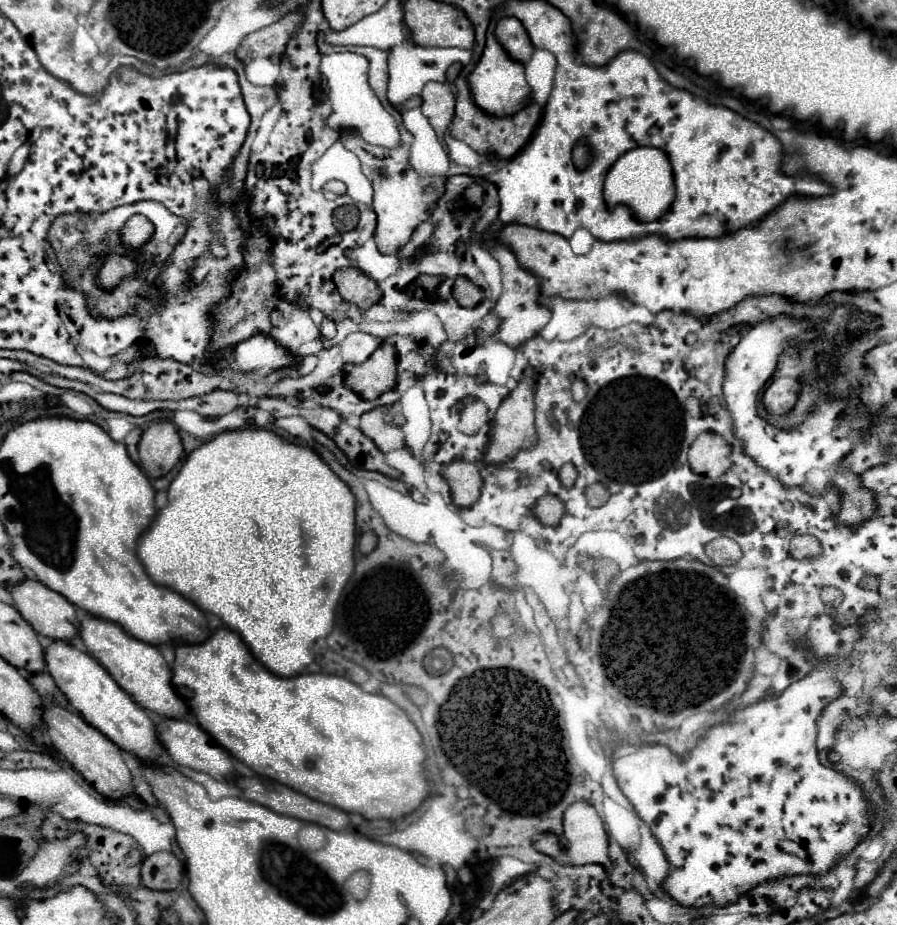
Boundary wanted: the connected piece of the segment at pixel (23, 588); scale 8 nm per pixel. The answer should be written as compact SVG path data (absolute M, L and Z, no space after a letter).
M25 580L17 586L13 586L11 590L11 596L15 600L15 606L19 610L19 614L35 628L35 632L39 632L41 636L45 638L51 638L51 640L71 640L77 636L79 632L79 614L77 614L77 608L67 602L61 594L49 590L47 586L43 586L41 582L37 580Z

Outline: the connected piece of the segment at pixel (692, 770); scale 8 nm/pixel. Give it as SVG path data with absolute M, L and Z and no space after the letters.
M819 616L811 622L807 640L815 646L821 670L813 670L803 680L793 682L779 698L763 700L733 712L729 722L709 728L687 758L675 756L663 744L625 744L613 752L613 772L621 792L633 804L639 818L651 826L653 836L661 842L661 846L667 848L673 872L663 886L665 892L679 904L697 908L703 904L725 906L735 902L753 886L771 878L825 874L837 858L853 850L869 832L871 818L865 810L867 800L861 794L861 788L841 772L821 766L815 748L817 718L827 702L843 692L841 684L837 684L831 676L841 666L841 656L851 652L859 638L861 634L855 626L835 630L831 616Z

